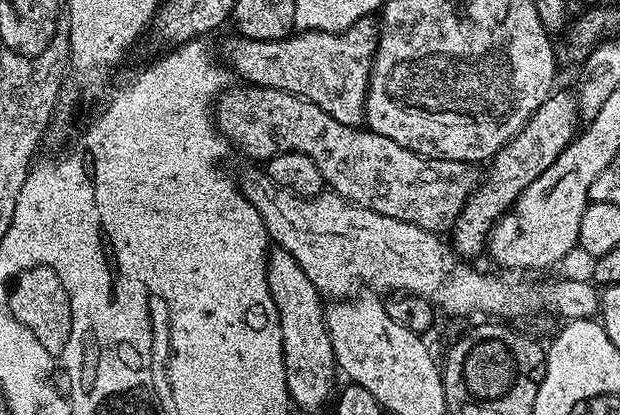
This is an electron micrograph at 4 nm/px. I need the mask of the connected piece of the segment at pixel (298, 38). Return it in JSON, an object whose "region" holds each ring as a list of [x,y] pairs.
{"region":[[[364,16],[358,22],[354,22],[354,26],[350,26],[344,32],[302,32],[297,31],[295,34],[289,34],[283,40],[255,40],[249,36],[239,34],[231,34],[220,44],[220,52],[218,48],[218,56],[221,61],[233,73],[236,72],[241,76],[241,81],[247,82],[249,85],[257,88],[273,88],[274,90],[282,90],[289,92],[295,96],[301,96],[303,100],[308,100],[314,106],[318,106],[322,110],[326,110],[326,114],[330,114],[330,118],[335,118],[336,121],[342,122],[342,126],[350,126],[351,128],[361,127],[365,123],[364,104],[368,100],[368,82],[372,79],[372,62],[376,59],[376,49],[380,42],[380,25],[372,16]]]}

